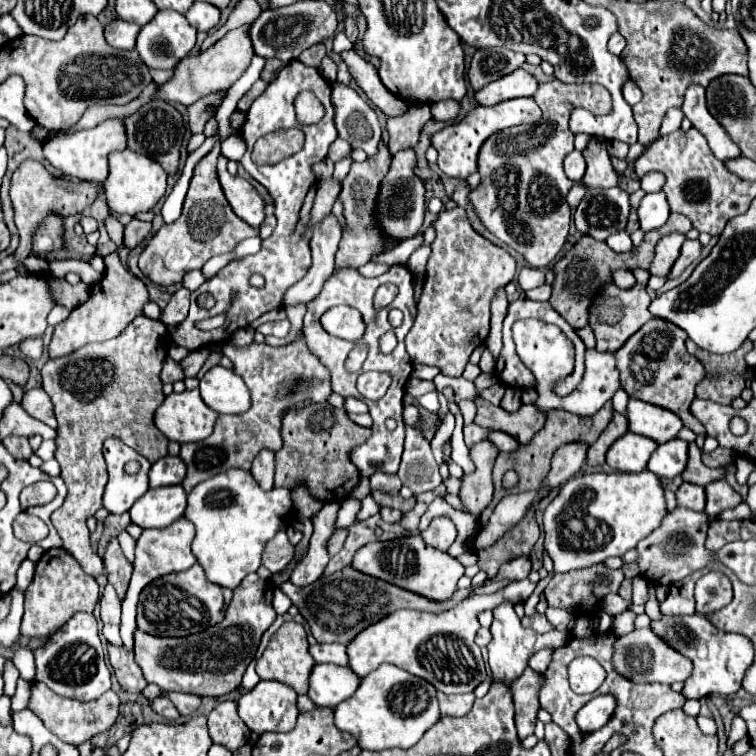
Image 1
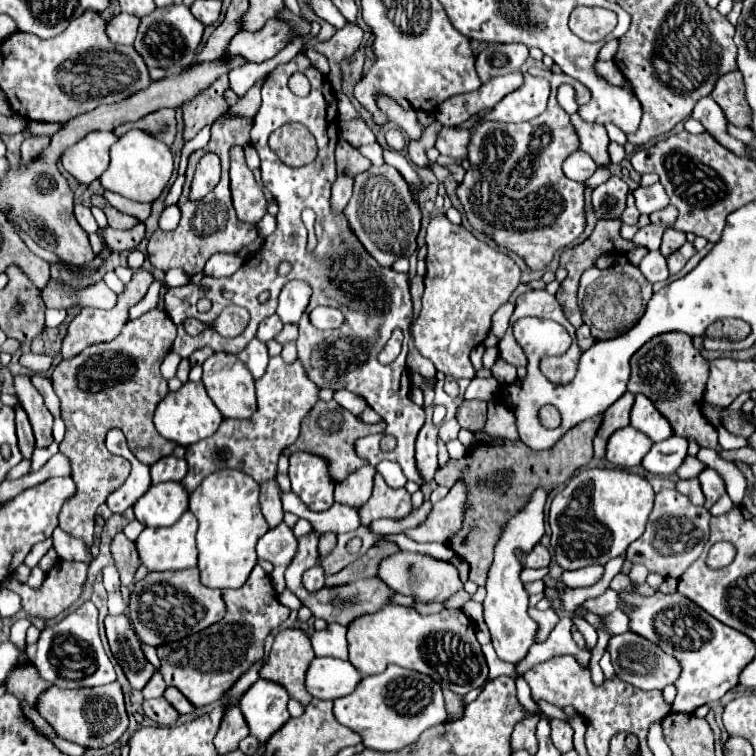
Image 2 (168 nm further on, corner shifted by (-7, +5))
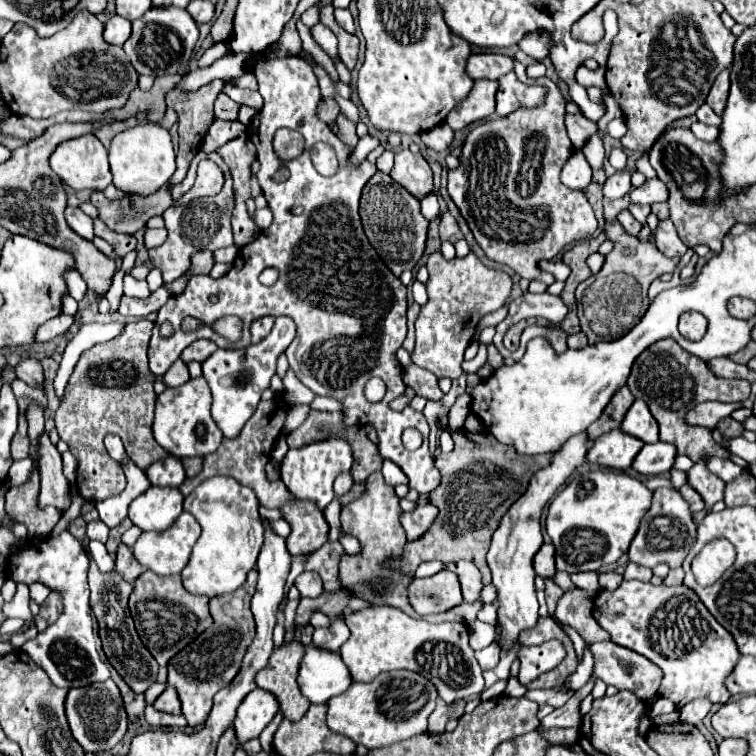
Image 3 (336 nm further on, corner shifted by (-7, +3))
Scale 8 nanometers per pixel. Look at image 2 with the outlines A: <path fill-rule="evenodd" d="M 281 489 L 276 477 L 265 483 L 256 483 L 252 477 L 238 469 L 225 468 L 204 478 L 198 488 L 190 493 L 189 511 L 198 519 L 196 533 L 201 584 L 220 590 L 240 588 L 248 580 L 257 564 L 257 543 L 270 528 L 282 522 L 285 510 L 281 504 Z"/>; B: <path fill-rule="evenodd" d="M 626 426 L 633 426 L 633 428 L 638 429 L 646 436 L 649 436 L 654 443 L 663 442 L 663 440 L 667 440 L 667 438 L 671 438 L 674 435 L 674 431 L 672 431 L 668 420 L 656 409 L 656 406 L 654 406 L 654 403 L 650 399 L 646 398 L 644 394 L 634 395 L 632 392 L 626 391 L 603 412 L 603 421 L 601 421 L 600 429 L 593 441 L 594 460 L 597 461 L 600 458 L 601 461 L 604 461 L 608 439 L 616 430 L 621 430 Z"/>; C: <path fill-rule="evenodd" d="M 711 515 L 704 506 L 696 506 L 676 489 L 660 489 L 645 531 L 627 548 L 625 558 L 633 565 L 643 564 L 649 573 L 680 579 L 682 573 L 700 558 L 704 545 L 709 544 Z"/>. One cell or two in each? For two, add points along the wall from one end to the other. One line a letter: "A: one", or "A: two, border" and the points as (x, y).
A: two, border (259, 483), (258, 500), (260, 511), (270, 527)
B: two, border (635, 395), (629, 415), (629, 425)
C: one

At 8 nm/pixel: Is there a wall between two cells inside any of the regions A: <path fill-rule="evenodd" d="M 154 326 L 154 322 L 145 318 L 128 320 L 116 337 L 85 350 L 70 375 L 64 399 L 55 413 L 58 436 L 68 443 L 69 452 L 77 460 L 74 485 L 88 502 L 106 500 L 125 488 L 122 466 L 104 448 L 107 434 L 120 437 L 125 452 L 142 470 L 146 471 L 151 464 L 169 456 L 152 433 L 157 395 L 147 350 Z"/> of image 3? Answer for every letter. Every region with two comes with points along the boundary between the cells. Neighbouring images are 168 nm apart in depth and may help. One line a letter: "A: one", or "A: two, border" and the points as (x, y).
A: one

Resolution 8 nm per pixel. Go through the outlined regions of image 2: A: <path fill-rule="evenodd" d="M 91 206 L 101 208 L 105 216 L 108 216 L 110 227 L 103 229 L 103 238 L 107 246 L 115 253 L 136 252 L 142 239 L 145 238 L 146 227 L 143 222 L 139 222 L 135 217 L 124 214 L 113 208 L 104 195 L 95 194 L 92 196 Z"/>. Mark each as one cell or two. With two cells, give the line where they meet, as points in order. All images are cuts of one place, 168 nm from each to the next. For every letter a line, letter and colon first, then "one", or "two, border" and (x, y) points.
A: two, border (138, 223), (125, 229), (110, 227)

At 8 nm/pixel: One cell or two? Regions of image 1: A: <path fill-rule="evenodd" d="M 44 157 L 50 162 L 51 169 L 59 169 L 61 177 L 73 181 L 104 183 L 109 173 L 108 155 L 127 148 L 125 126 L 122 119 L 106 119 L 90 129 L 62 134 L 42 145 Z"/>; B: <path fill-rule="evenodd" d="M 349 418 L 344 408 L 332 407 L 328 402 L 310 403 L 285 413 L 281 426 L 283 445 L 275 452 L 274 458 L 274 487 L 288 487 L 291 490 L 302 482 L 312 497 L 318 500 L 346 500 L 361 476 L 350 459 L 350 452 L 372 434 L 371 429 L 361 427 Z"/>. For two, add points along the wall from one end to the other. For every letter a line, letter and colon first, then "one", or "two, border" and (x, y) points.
A: one
B: one

